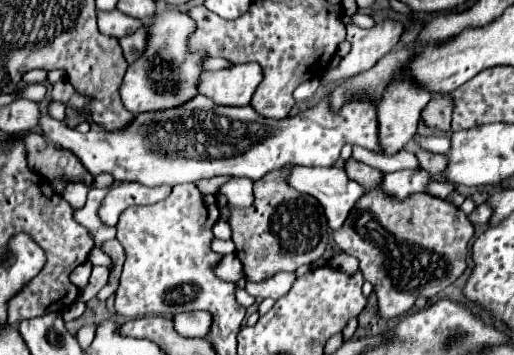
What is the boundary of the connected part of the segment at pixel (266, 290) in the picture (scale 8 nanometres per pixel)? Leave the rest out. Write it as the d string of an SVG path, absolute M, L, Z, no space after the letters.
M278 273L274 279L266 279L266 281L259 283L246 283L244 289L250 295L254 295L254 297L262 297L262 299L272 297L272 299L278 299L278 297L288 293L288 289L294 283L294 279L296 279L294 273Z

